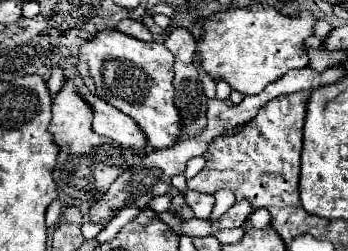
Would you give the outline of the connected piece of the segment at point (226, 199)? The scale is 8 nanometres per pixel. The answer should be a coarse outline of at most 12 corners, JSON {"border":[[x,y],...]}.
{"border":[[230,190],[214,192],[210,220],[222,216],[236,202]]}

